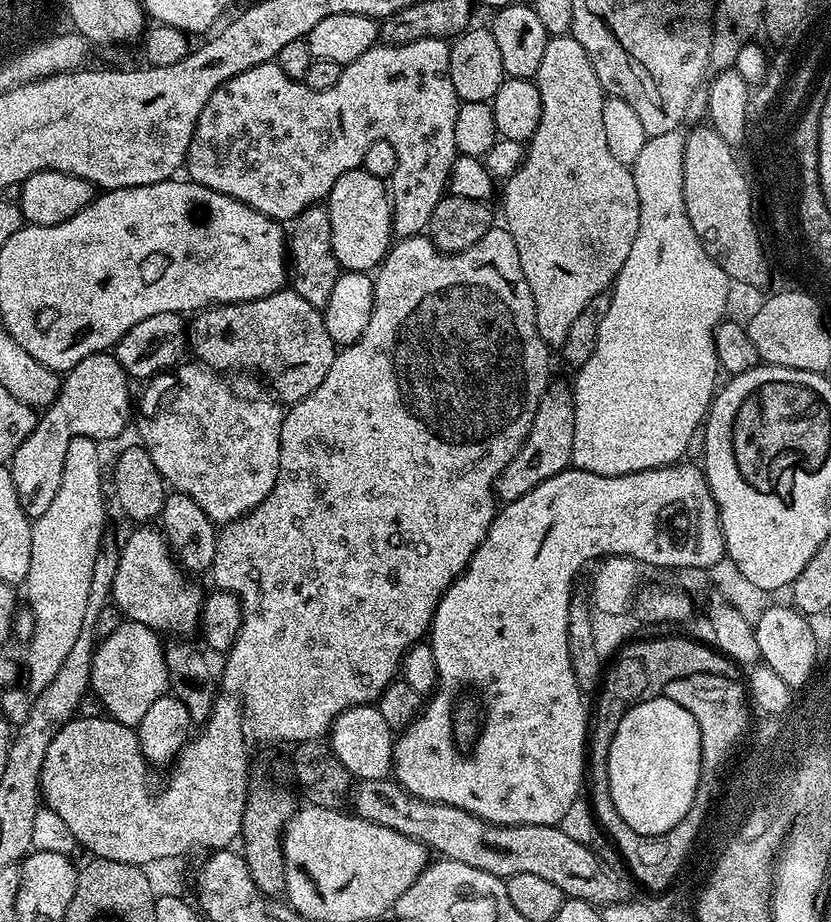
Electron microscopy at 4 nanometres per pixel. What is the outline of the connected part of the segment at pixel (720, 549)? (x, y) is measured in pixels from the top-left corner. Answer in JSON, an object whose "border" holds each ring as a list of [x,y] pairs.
{"border":[[[677,462],[662,468],[617,476],[603,476],[569,466],[564,471],[554,474],[554,478],[546,478],[546,482],[534,486],[530,494],[522,494],[522,498],[507,501],[497,511],[486,538],[470,558],[464,573],[444,591],[432,615],[430,643],[436,667],[436,687],[427,697],[416,719],[395,737],[392,746],[392,772],[396,783],[412,796],[446,806],[458,806],[458,810],[466,810],[471,816],[477,816],[491,824],[559,825],[566,810],[570,810],[570,806],[574,806],[574,802],[582,796],[582,785],[586,780],[586,745],[590,731],[590,712],[589,709],[588,712],[584,709],[585,693],[575,678],[567,646],[567,612],[570,610],[570,600],[574,591],[572,579],[579,574],[580,567],[587,560],[599,561],[609,556],[628,556],[644,566],[657,564],[660,568],[703,570],[709,570],[720,560],[725,559],[724,535],[718,506],[704,477],[703,467],[696,465],[695,468],[692,464],[684,463]]]}

